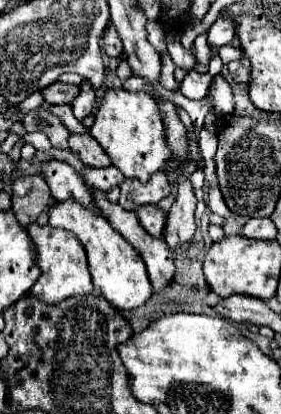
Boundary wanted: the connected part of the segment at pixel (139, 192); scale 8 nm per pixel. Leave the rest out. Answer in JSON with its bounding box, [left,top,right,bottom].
[118,171,170,209]

